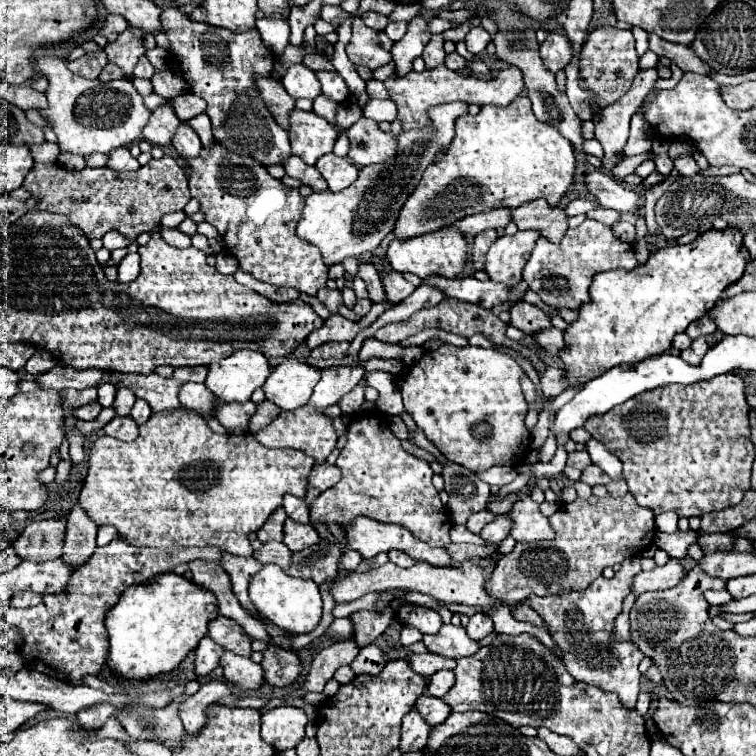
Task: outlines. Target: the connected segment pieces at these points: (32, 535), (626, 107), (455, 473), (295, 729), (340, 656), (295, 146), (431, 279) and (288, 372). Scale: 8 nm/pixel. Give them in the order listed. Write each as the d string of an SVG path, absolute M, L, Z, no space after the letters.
M62 519L32 521L22 533L14 547L26 547L22 559L26 561L50 561L62 555L66 523Z
M646 69L638 71L638 75L632 81L630 91L626 91L624 97L620 97L616 103L604 107L594 115L594 125L596 125L596 139L604 147L604 169L610 169L608 165L616 163L618 157L624 151L624 145L628 141L628 129L630 129L630 119L632 115L640 109L644 97L648 91L654 87L658 79L656 69Z
M446 459L442 465L444 491L450 495L448 511L452 521L466 523L472 513L478 513L490 501L490 485L484 483L476 473Z
M292 705L274 707L262 713L262 739L272 743L278 751L296 747L296 743L304 737L306 713Z
M350 639L350 641L338 641L332 643L330 647L322 649L312 665L310 671L306 675L306 681L302 683L304 691L312 691L312 693L322 693L324 685L328 679L332 679L334 671L342 665L350 665L354 661L354 657L358 655L360 647Z
M294 109L290 113L290 145L292 145L292 155L298 155L304 163L314 165L318 157L324 153L330 153L338 133L326 119L322 121L316 113L306 113Z
M428 275L424 283L440 289L446 297L462 299L462 301L480 305L484 309L492 309L510 299L508 287L502 287L500 283L494 283L494 281L478 281L476 277L448 279L442 275Z
M296 357L276 365L262 385L266 399L282 409L298 409L308 403L312 387L320 381L320 369Z

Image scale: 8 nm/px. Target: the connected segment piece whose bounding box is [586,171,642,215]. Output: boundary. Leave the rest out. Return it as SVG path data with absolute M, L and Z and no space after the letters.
M592 171L586 175L588 191L598 199L602 207L620 211L620 213L634 213L638 215L640 209L640 195L632 189L624 189L614 181L612 175L604 175L602 171Z

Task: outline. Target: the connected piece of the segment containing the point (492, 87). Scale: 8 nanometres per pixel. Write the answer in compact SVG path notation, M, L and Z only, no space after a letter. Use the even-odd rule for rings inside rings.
M444 63L434 67L434 69L426 69L422 73L410 71L404 77L388 77L386 87L390 89L390 99L398 105L398 117L402 119L402 131L410 131L410 129L426 129L430 127L434 131L434 123L428 115L430 107L436 105L444 105L444 103L454 103L454 101L462 101L466 105L496 105L496 107L508 107L508 103L512 103L520 91L524 89L524 81L522 81L522 71L518 67L506 67L502 69L494 79L480 79L476 75L462 75L458 71L448 69Z

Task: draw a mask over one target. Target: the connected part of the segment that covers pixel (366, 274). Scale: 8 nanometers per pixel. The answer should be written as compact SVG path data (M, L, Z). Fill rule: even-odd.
M360 263L358 267L358 277L362 277L362 281L366 283L366 289L368 289L368 295L374 303L382 303L386 301L386 293L384 293L384 287L382 287L382 279L378 275L378 271L374 269L372 263Z

